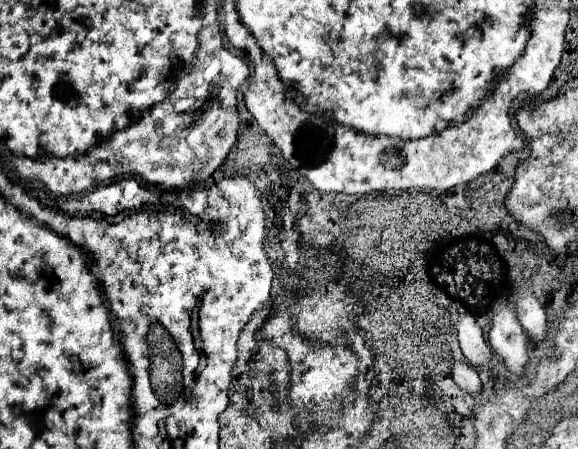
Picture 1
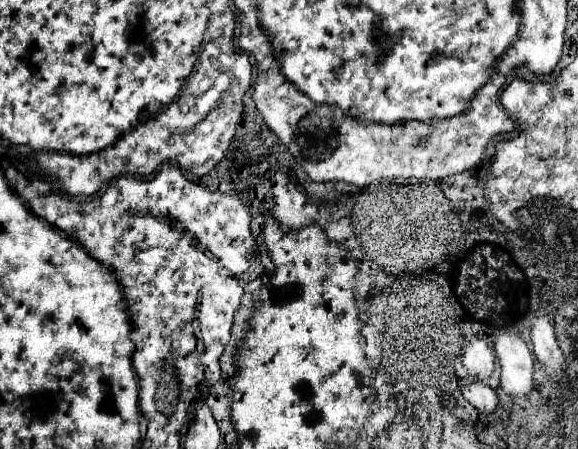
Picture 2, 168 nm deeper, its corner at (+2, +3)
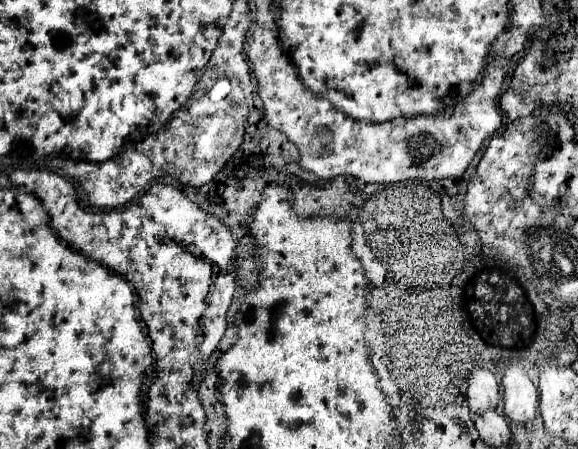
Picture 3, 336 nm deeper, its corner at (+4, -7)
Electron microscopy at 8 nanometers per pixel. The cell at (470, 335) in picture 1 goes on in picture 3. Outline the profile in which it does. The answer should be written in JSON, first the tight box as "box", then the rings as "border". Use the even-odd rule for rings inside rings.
{"box":[467,368,499,412],"border":[[[475,368],[467,378],[467,402],[471,412],[495,408],[499,400],[499,386],[495,374],[487,368]]]}

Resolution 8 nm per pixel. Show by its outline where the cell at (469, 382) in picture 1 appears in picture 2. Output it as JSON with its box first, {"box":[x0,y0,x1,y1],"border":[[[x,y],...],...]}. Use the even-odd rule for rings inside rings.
{"box":[463,380,499,414],"border":[[[475,380],[463,386],[463,396],[467,398],[467,402],[471,406],[475,406],[479,412],[485,412],[485,414],[495,412],[497,404],[499,404],[495,390],[491,390],[487,384],[475,382]]]}

